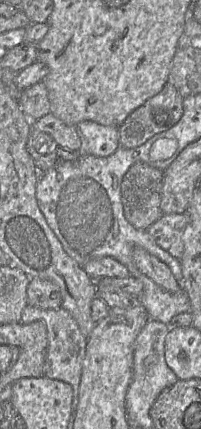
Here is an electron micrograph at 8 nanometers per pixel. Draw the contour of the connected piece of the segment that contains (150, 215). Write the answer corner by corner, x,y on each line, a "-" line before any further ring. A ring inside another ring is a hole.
140,161
125,173
121,201
125,218
136,229
147,229
163,215
160,207
163,176
163,170

